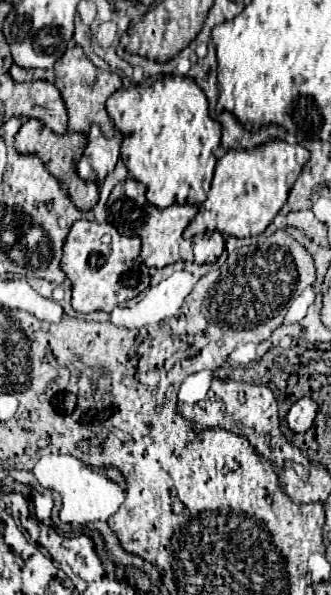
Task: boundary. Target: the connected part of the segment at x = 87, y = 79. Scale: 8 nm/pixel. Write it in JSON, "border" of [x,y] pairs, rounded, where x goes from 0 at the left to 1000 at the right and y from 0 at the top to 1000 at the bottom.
{"border":[[[221,77],[208,81],[172,104],[166,104],[166,148],[184,155],[202,188],[208,188],[208,222],[245,222],[263,225],[275,208],[299,208],[305,222],[317,232],[335,232],[347,225],[347,212],[317,185],[317,168],[366,148],[366,131],[347,121],[323,121],[305,118],[293,111],[281,111],[281,104],[269,104],[269,97],[257,94],[245,77]]]}

